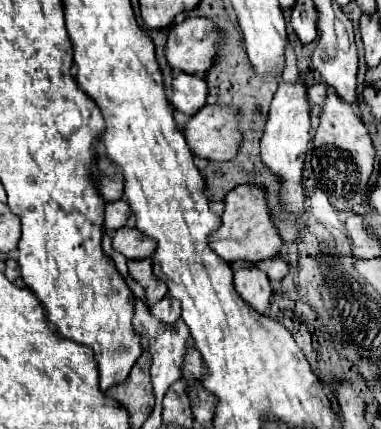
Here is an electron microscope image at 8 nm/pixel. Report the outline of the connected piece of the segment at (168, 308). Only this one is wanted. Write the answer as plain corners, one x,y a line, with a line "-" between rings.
166,295
154,307
150,307
150,313
156,315
160,321
174,323
180,317
180,303
176,303
176,299
172,299
170,295

